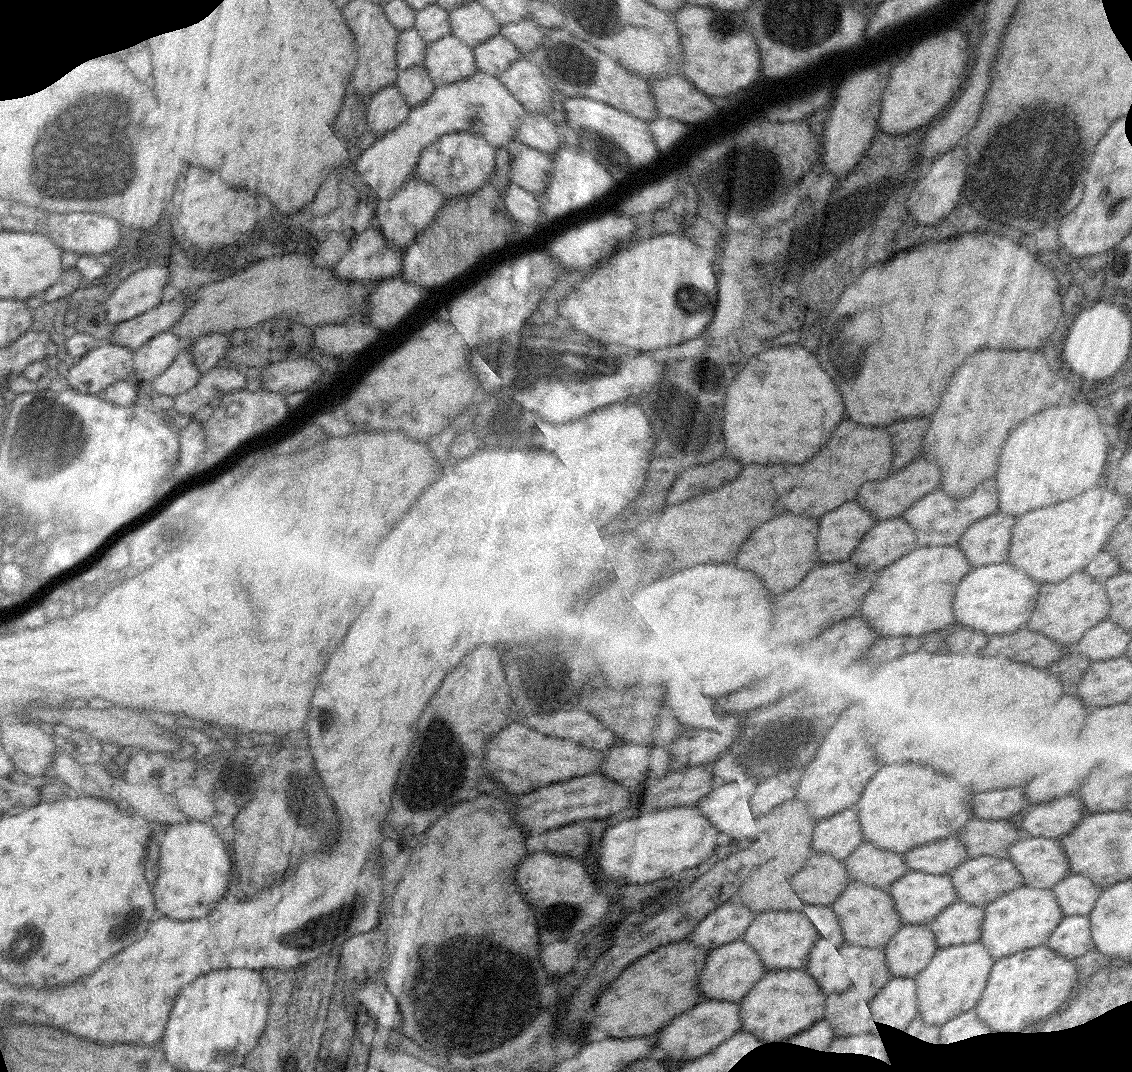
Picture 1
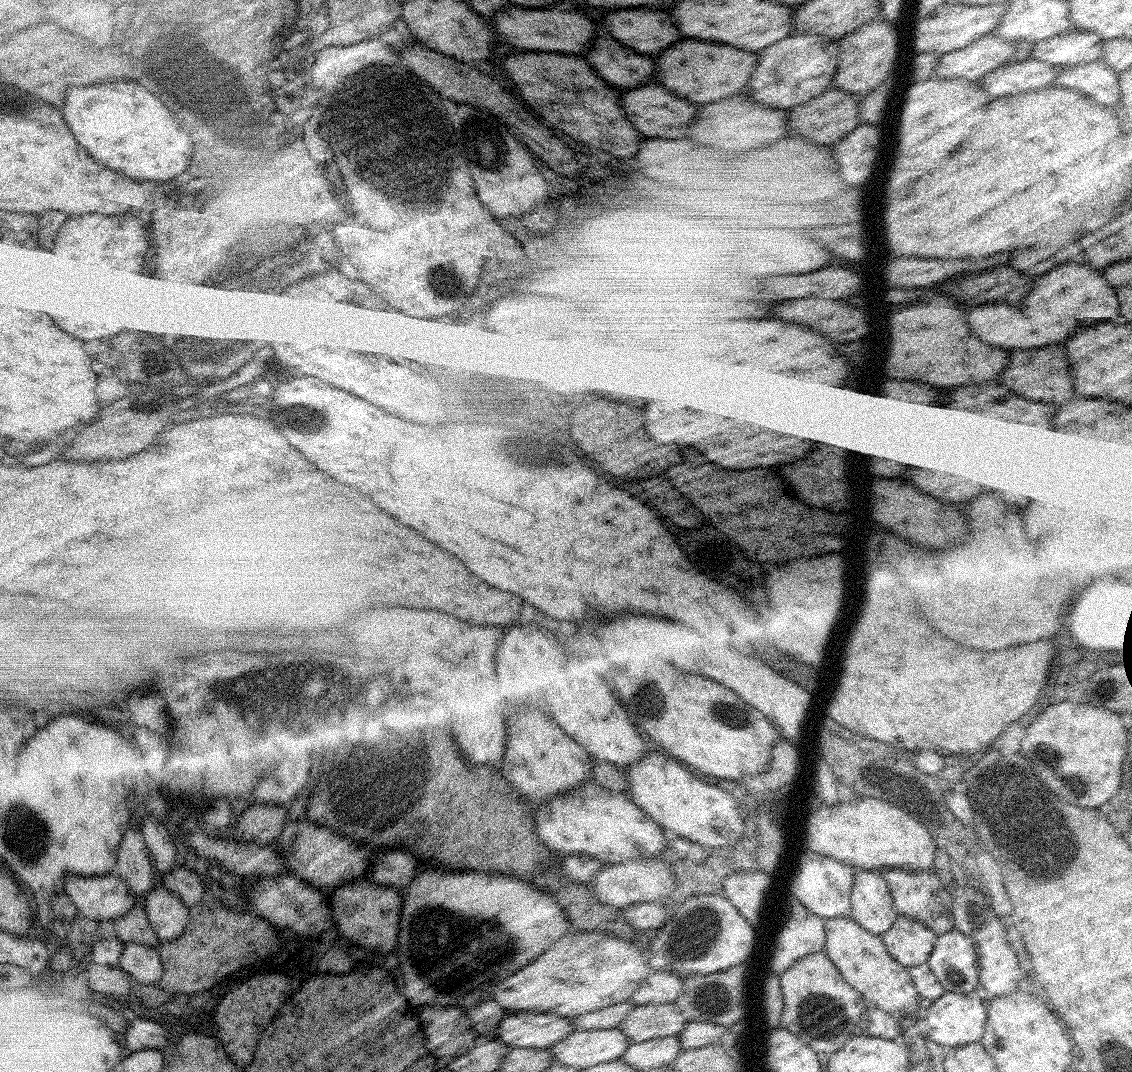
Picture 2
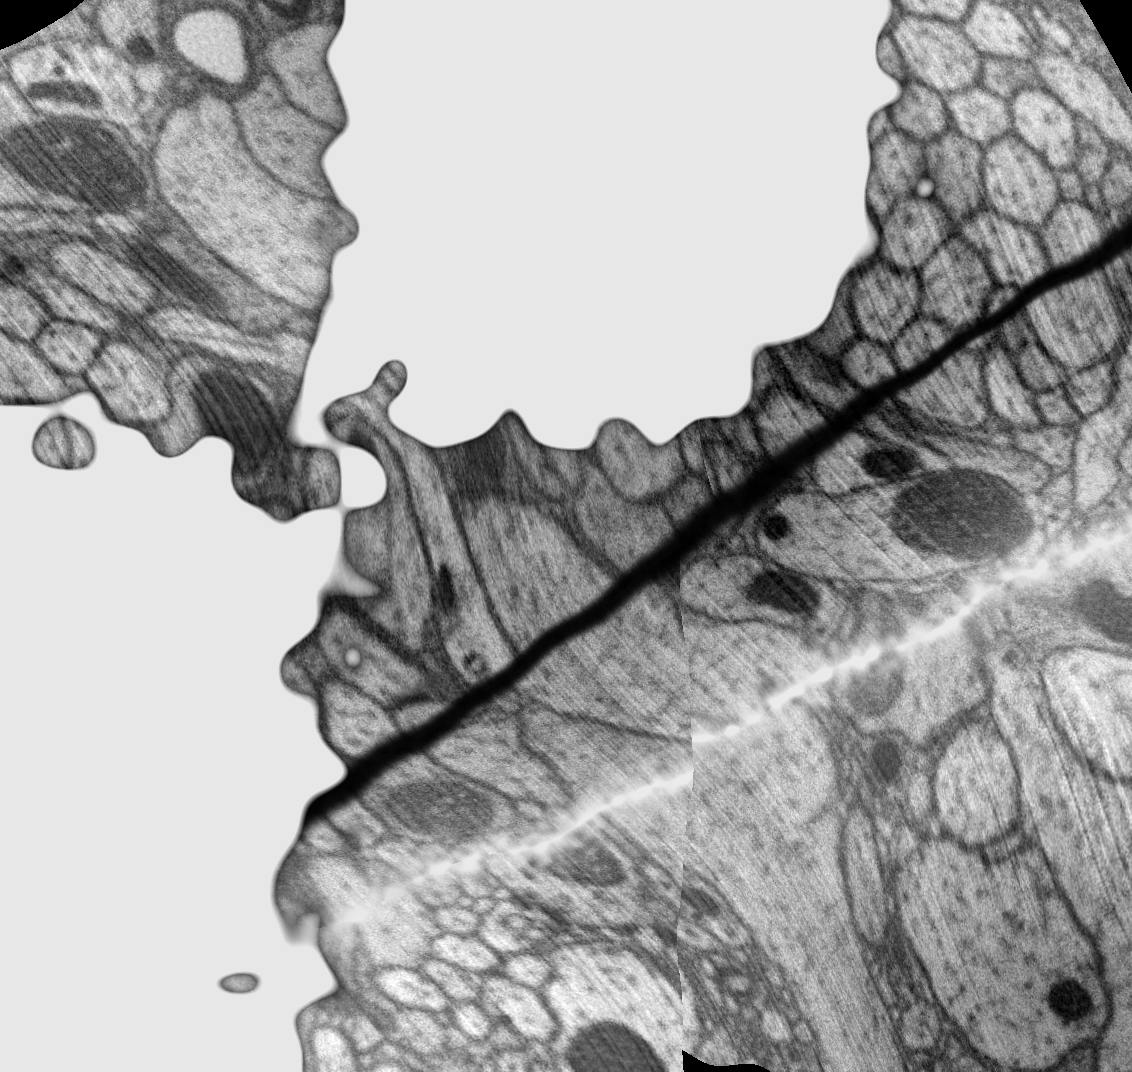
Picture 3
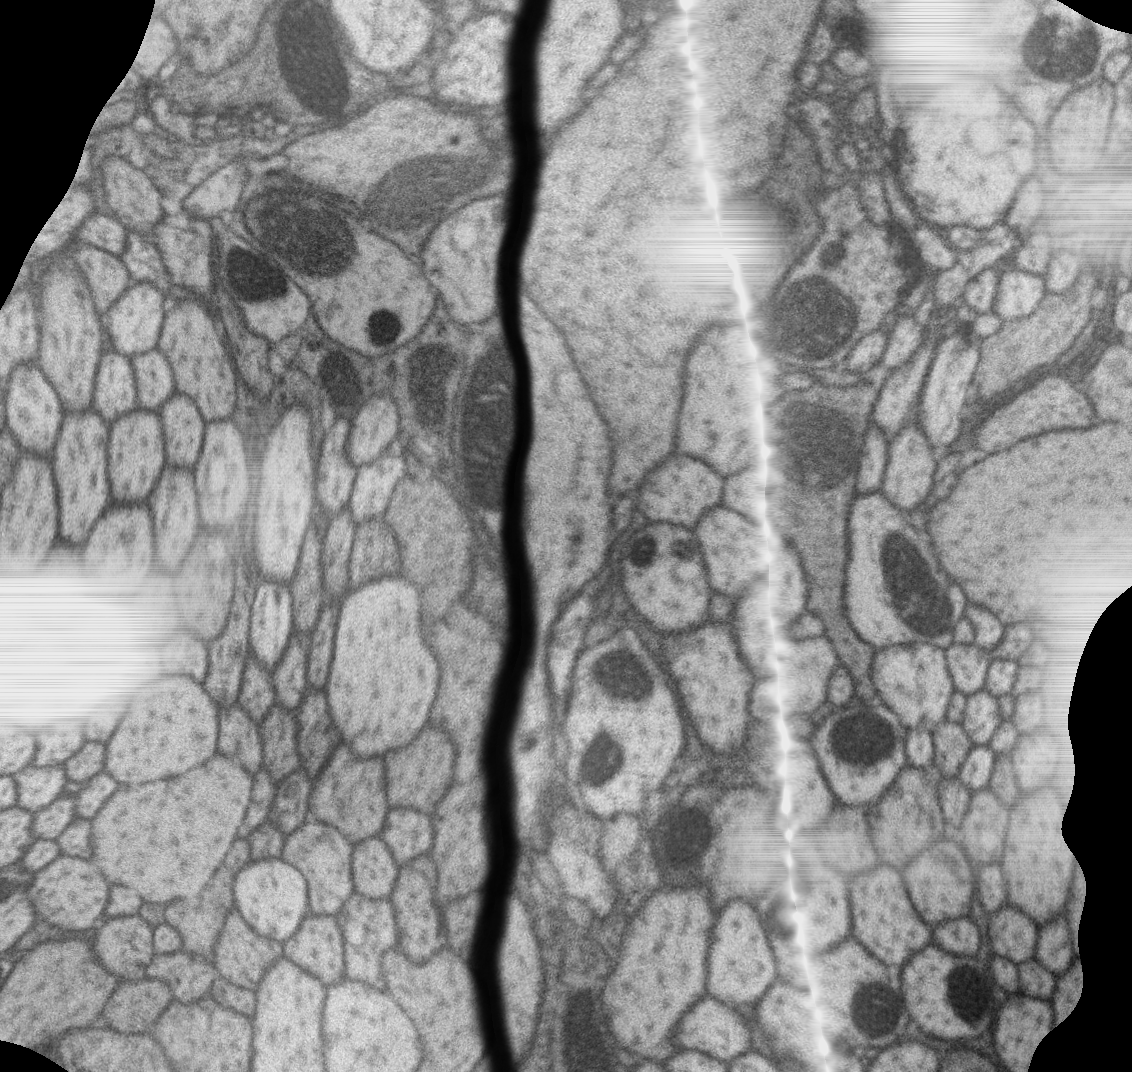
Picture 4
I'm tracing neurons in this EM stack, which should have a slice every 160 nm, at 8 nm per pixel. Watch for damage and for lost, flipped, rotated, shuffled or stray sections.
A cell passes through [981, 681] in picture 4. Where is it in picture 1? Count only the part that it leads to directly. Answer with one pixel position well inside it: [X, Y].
[450, 58]

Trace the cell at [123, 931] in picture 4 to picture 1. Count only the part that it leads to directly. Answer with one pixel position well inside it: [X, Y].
[1105, 681]

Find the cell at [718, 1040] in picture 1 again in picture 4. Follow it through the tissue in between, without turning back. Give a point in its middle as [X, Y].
[155, 381]

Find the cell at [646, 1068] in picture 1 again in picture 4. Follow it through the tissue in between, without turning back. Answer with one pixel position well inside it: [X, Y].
[105, 271]

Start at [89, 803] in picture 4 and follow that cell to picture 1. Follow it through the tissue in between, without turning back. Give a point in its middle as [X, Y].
[991, 805]

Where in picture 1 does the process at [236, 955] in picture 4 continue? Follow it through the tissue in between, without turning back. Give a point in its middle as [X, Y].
[1066, 608]

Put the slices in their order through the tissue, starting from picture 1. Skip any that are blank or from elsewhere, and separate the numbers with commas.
1, 3, 2, 4

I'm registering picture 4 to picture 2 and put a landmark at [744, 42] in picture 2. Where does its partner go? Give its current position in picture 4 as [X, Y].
[104, 466]

